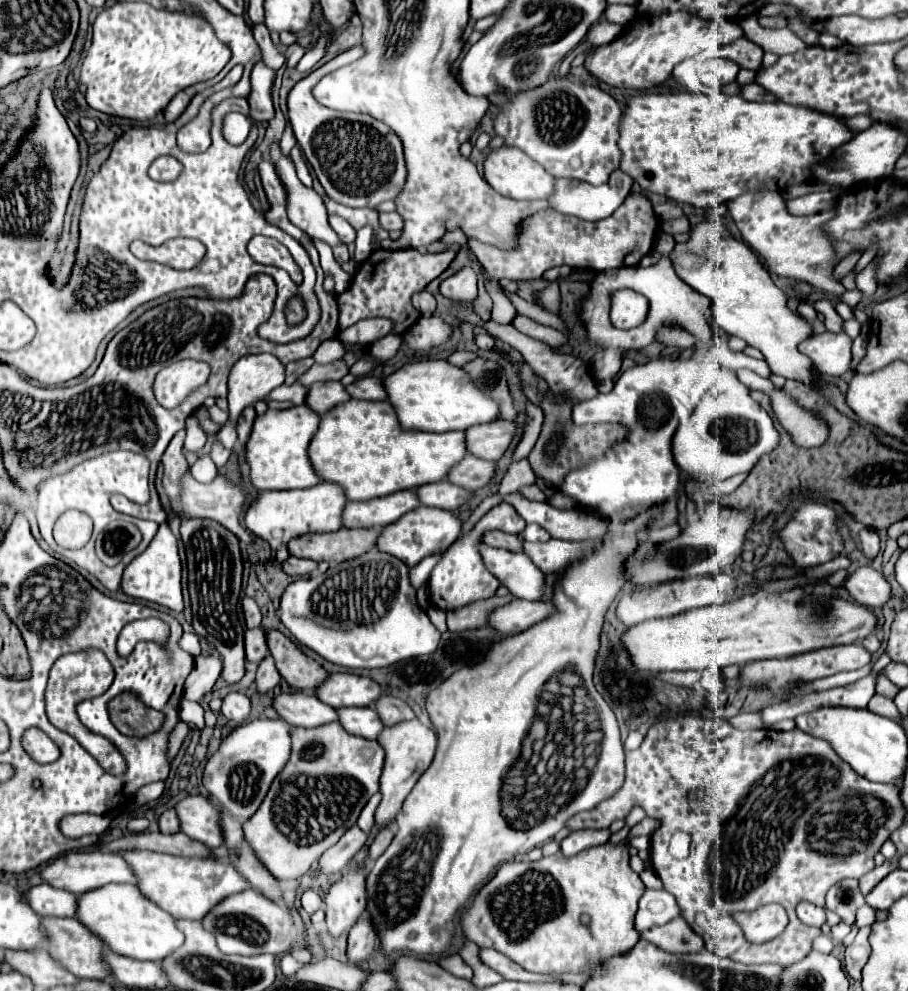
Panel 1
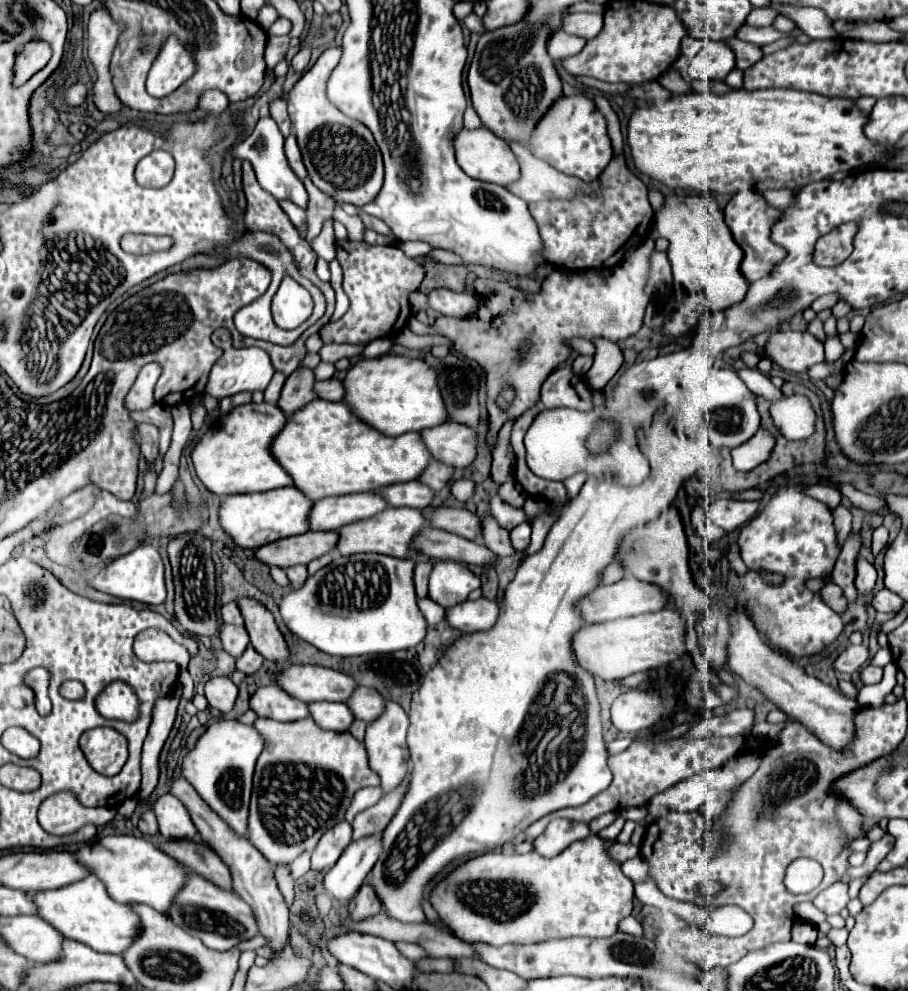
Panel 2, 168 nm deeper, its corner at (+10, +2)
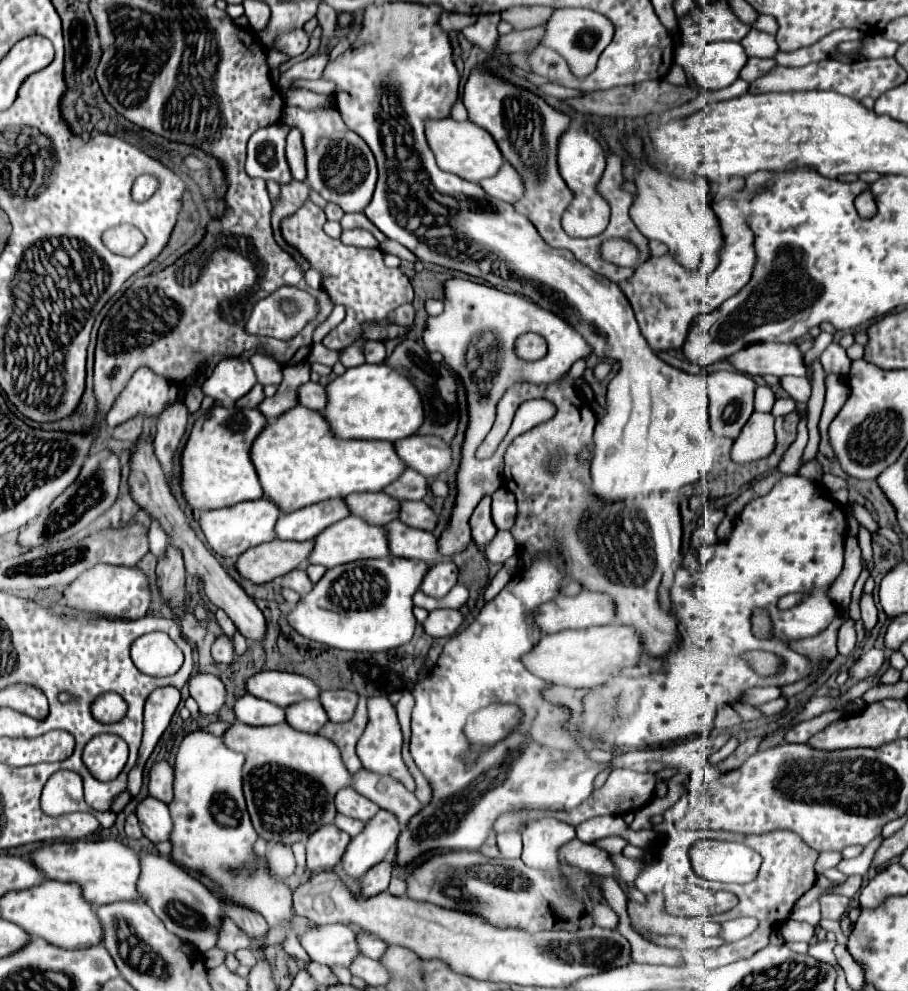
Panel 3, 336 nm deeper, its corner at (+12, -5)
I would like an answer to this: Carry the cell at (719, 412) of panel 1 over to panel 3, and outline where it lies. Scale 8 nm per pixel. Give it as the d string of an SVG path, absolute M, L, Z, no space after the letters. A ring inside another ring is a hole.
M715 371L705 377L707 395L709 395L709 417L711 417L711 431L715 437L737 439L743 425L749 421L753 413L753 391L755 383L751 377L739 371Z

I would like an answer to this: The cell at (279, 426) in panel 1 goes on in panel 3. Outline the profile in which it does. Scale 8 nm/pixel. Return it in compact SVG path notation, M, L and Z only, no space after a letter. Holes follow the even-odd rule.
M211 407L195 421L181 455L181 487L193 509L221 509L263 497L263 487L251 463L251 445L265 427L267 419L259 409L237 407Z

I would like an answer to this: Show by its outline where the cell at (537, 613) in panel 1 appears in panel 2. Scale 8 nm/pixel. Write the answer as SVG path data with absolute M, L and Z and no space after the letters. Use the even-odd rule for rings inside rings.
M465 600L459 606L445 610L445 622L461 632L479 632L491 628L497 620L497 614L499 604L495 600Z

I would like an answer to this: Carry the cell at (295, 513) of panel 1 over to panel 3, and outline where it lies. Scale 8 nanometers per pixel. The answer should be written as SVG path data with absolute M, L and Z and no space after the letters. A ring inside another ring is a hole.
M267 497L257 499L257 501L241 501L231 507L221 507L221 509L211 509L201 513L201 529L207 537L207 543L217 555L223 557L239 557L247 549L257 547L267 541L275 541L275 525L277 519L283 515L283 511Z

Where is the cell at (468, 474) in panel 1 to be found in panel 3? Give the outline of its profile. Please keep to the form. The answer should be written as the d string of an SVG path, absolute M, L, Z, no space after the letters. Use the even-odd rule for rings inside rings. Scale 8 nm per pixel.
M407 469L405 475L401 475L397 483L391 483L385 491L389 491L389 495L397 495L401 501L421 501L429 493L429 479L413 469Z

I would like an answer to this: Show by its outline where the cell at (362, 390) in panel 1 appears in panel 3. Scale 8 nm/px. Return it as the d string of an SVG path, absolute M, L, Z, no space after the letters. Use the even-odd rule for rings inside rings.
M305 383L305 387L301 387L299 391L299 403L309 407L309 409L315 409L315 411L323 411L325 405L327 405L327 391L321 383Z

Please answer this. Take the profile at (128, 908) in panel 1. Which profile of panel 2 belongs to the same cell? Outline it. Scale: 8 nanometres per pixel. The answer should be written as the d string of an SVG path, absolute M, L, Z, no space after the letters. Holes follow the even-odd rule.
M87 876L87 880L79 880L77 884L69 884L67 888L47 890L47 892L35 892L35 904L39 904L37 916L47 920L59 934L65 938L77 940L81 944L87 944L93 950L99 952L111 952L121 954L125 948L129 948L139 934L139 918L137 914L127 908L127 904L115 902L103 882L97 876Z

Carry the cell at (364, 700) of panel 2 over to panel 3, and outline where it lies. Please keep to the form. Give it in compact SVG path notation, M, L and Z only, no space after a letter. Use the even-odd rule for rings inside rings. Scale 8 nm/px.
M345 689L321 693L321 703L323 703L325 711L329 711L329 719L333 723L349 721L355 715L357 701L359 701L359 695L353 691L345 691Z

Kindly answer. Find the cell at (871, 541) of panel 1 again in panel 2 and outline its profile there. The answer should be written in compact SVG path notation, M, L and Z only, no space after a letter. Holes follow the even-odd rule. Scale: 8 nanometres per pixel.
M859 556L859 560L857 560L857 578L855 578L855 586L857 586L859 596L869 596L871 590L875 588L875 580L877 580L875 566Z

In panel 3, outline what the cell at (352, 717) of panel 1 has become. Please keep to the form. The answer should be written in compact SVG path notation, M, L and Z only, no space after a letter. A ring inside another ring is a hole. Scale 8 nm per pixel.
M313 701L297 703L293 707L287 707L287 711L289 711L287 715L289 725L305 733L317 733L325 723L329 723L329 717L321 703L313 703Z

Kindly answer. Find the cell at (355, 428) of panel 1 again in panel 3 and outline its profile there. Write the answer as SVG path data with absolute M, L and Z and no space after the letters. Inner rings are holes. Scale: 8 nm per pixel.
M303 405L293 407L293 411L287 411L285 415L277 417L261 435L257 437L257 443L253 443L251 451L253 465L257 467L257 475L261 479L261 487L265 491L265 497L273 499L281 511L297 511L301 507L321 503L335 497L347 497L357 491L383 491L389 483L397 481L407 465L403 459L399 459L395 445L389 441L345 441L333 435L327 419L313 409L307 409Z

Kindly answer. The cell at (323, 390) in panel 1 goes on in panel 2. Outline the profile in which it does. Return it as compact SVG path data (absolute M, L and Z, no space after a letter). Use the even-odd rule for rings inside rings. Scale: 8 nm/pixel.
M299 368L295 370L283 390L281 390L281 396L277 400L277 406L287 414L291 416L293 412L297 412L301 406L305 406L307 402L311 402L315 398L315 392L313 392L313 384L315 384L315 378L313 378L313 370L309 368Z

